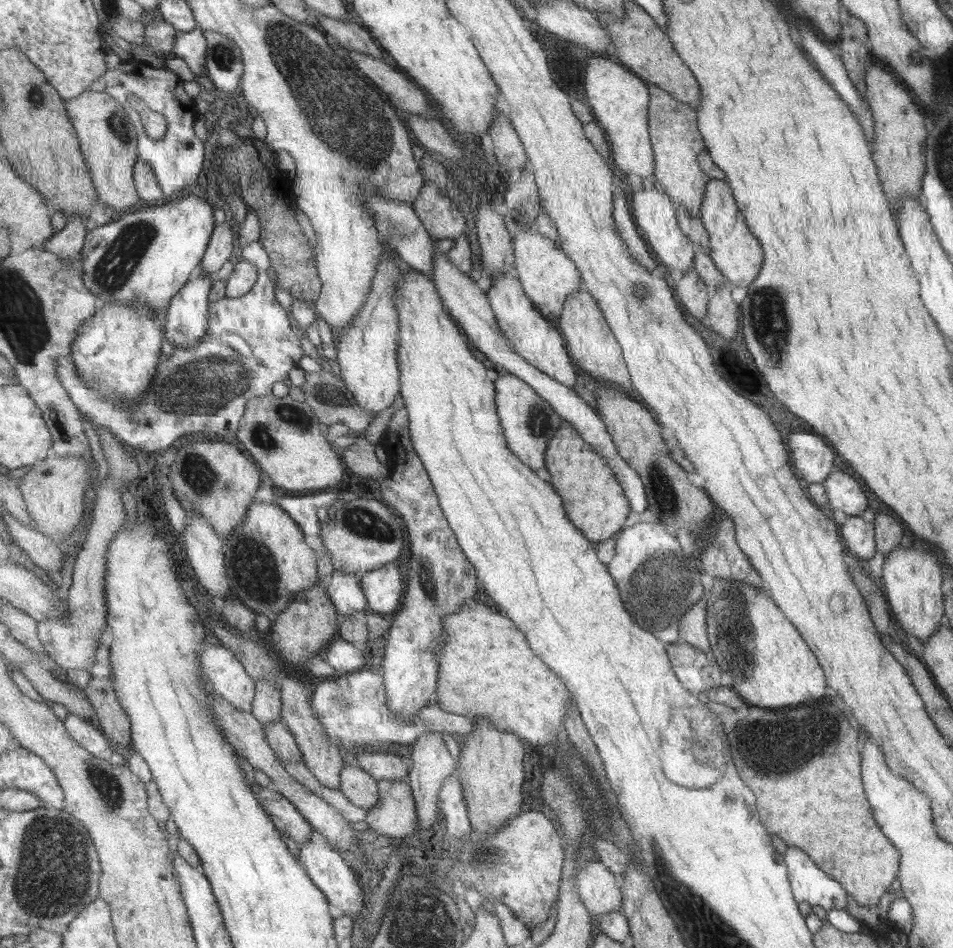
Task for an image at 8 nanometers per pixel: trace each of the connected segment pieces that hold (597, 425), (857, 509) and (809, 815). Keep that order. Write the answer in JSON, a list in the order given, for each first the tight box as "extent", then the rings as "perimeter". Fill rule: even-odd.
[{"extent":[433,248,649,514],"perimeter":[[[439,248],[435,250],[435,272],[433,272],[433,280],[437,284],[437,290],[441,290],[441,300],[445,304],[445,308],[449,310],[449,314],[453,314],[453,318],[457,318],[459,326],[467,332],[467,336],[471,338],[471,342],[475,344],[475,348],[479,352],[483,352],[495,366],[497,370],[503,370],[507,374],[515,374],[519,376],[521,380],[529,382],[529,386],[533,386],[547,402],[551,402],[551,406],[557,410],[557,414],[561,414],[563,420],[571,422],[575,426],[575,430],[585,438],[585,442],[589,442],[597,454],[601,454],[609,466],[613,468],[613,472],[617,474],[617,478],[621,480],[623,488],[625,488],[625,496],[629,496],[629,504],[633,508],[635,514],[643,514],[645,510],[649,510],[649,496],[647,496],[647,490],[645,490],[645,482],[641,478],[641,474],[619,454],[619,448],[607,428],[607,422],[603,420],[601,412],[591,408],[581,396],[577,396],[577,390],[575,388],[569,388],[565,384],[561,384],[559,380],[551,378],[549,374],[545,374],[543,370],[539,370],[537,366],[529,364],[521,354],[515,352],[511,340],[507,338],[507,334],[501,330],[501,324],[497,320],[497,314],[485,294],[485,290],[481,290],[477,286],[477,276],[473,274],[465,274],[461,268],[457,268],[449,254],[441,252]]]},{"extent":[823,472,867,516],"perimeter":[[[833,472],[823,482],[829,510],[841,510],[845,516],[861,516],[867,506],[867,498],[861,486],[845,472]]]},{"extent":[727,704,901,908],"perimeter":[[[831,704],[781,712],[751,706],[747,718],[727,734],[727,740],[735,768],[739,764],[739,778],[755,794],[769,834],[781,838],[785,846],[805,850],[859,906],[875,908],[899,874],[901,852],[879,832],[861,790],[861,732],[849,728]],[[755,722],[773,726],[753,726]]]}]

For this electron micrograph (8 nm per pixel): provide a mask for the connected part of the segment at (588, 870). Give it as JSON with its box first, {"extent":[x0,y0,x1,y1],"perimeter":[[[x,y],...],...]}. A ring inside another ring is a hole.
{"extent":[577,860,623,918],"perimeter":[[[601,860],[585,864],[577,872],[577,892],[595,918],[623,910],[623,890],[619,878]]]}

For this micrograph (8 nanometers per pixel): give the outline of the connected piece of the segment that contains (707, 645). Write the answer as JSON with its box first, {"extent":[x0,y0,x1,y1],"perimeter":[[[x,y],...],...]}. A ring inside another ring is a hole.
{"extent":[679,600,711,654],"perimeter":[[[699,600],[693,608],[687,608],[679,626],[681,626],[681,642],[691,644],[705,654],[711,652],[711,636],[709,636],[709,600]]]}

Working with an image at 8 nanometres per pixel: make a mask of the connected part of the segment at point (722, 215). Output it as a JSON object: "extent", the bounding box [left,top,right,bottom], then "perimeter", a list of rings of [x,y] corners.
{"extent":[701,180,763,288],"perimeter":[[[711,180],[705,192],[705,206],[703,206],[703,216],[701,216],[705,228],[711,234],[711,256],[715,260],[715,264],[719,266],[719,270],[725,274],[727,282],[733,286],[745,286],[749,288],[751,282],[755,280],[757,272],[761,270],[761,262],[763,262],[763,250],[759,240],[749,232],[737,200],[733,196],[733,190],[727,182],[723,180]]]}

